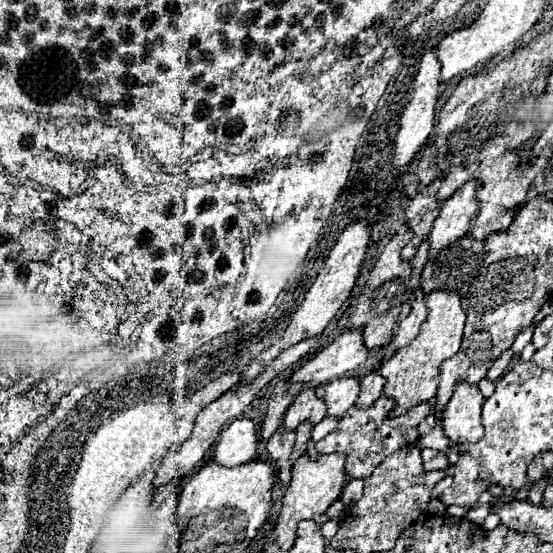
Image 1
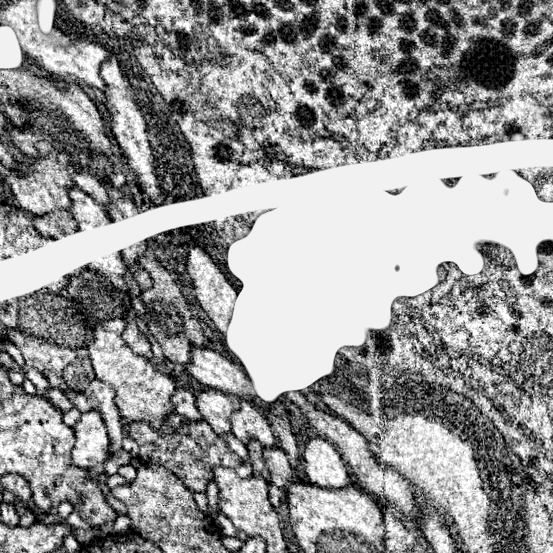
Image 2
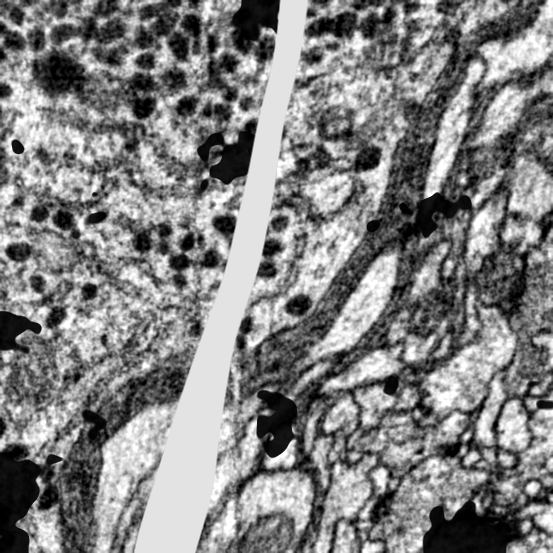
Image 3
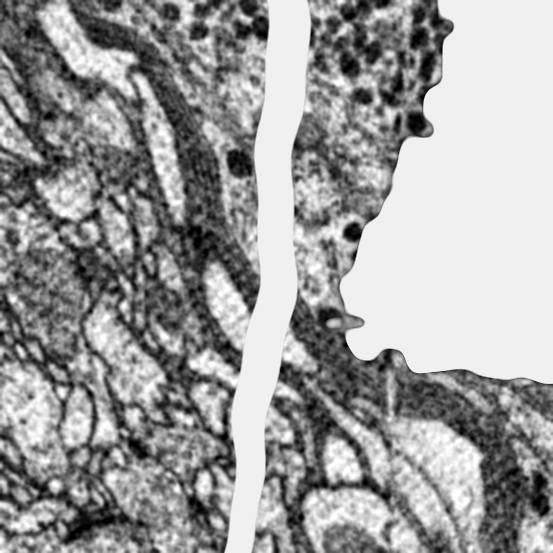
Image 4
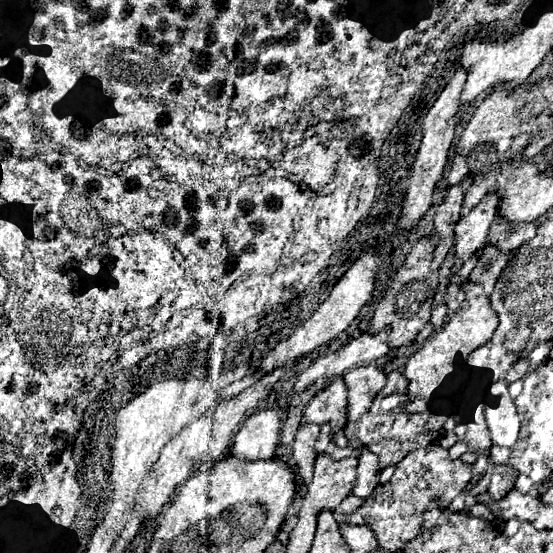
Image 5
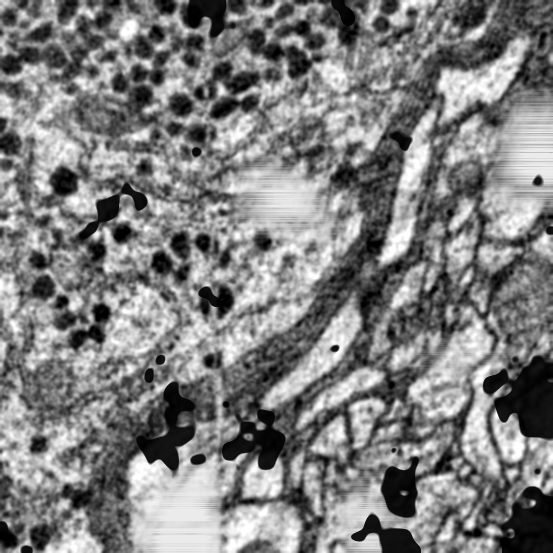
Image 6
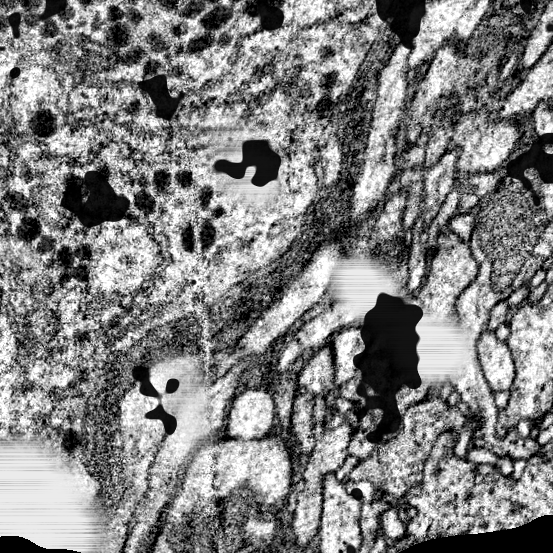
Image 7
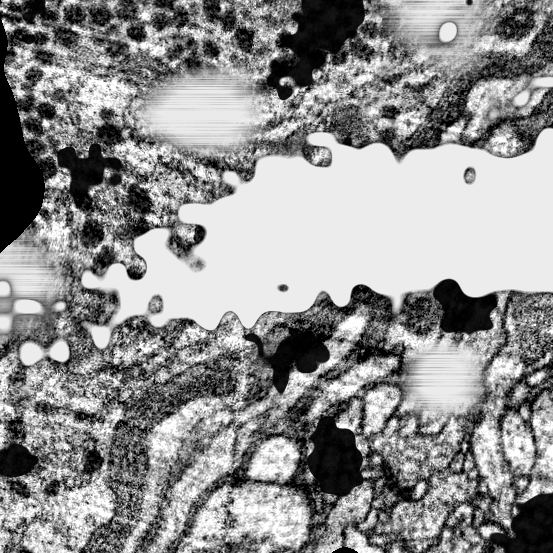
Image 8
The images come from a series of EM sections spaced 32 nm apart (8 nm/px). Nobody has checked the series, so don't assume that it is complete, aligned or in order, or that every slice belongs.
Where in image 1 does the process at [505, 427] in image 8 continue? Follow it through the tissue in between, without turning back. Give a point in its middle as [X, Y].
[462, 418]

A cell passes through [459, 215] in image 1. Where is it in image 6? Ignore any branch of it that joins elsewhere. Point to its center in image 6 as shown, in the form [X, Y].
[460, 253]

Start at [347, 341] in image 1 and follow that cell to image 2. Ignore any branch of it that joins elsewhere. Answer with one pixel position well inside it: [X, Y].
[209, 368]

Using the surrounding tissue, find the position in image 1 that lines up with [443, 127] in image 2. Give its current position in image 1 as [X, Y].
[96, 139]

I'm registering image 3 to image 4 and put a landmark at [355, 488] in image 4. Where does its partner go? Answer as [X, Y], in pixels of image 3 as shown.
[266, 476]

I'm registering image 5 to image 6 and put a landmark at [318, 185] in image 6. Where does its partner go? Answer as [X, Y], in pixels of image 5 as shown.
[333, 153]

